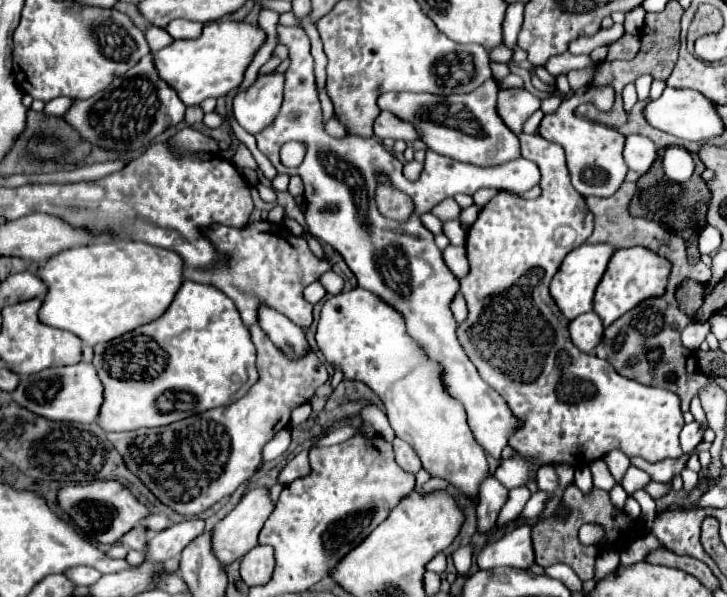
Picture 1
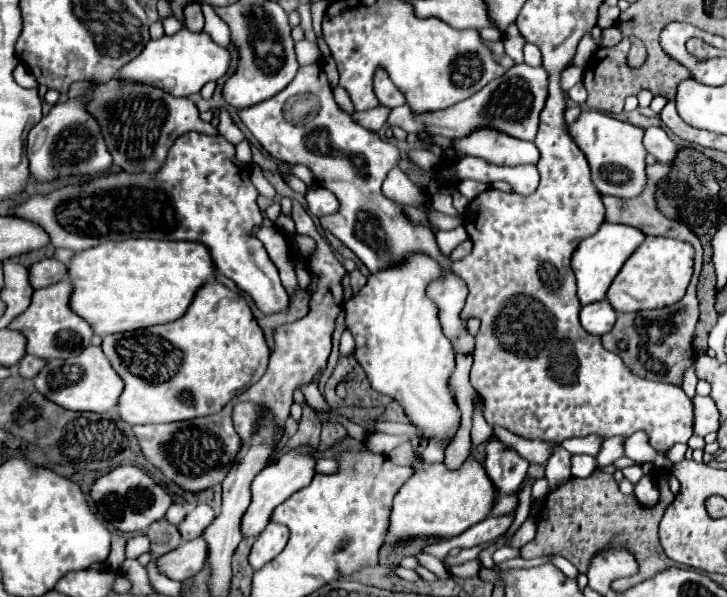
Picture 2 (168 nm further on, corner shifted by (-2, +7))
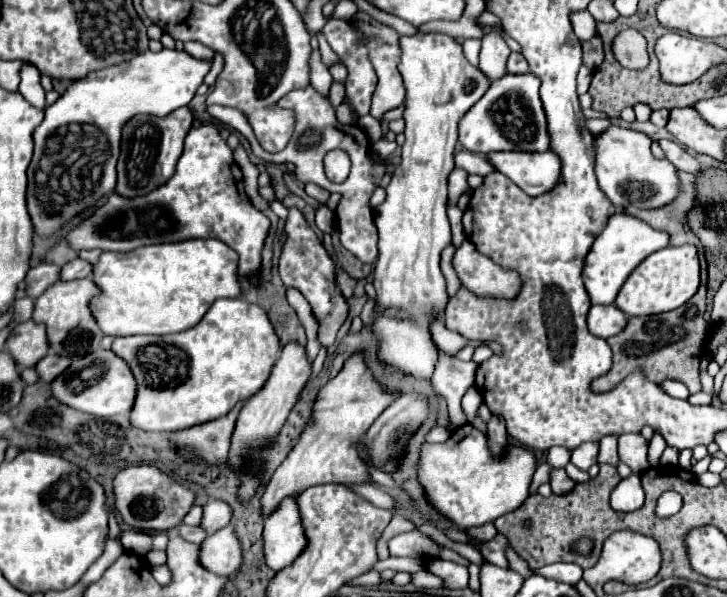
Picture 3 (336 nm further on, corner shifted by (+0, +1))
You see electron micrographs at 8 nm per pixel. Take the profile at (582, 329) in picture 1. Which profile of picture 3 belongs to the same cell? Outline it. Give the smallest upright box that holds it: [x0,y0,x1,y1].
[586,304,626,338]

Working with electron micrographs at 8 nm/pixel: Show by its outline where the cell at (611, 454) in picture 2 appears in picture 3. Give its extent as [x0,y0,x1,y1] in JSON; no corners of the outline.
[618,434,648,474]

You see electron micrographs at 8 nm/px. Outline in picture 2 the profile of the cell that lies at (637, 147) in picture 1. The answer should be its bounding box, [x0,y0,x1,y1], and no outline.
[644,128,680,164]

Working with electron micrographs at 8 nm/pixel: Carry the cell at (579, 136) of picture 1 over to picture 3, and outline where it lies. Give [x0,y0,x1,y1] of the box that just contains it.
[594,126,678,208]

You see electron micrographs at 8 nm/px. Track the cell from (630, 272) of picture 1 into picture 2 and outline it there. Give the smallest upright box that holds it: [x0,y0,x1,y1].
[608,236,694,312]

